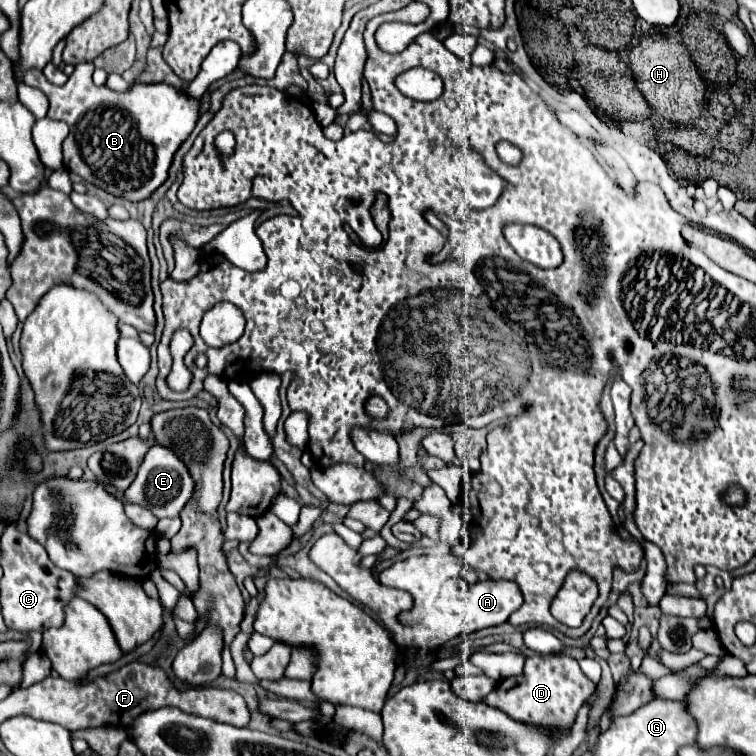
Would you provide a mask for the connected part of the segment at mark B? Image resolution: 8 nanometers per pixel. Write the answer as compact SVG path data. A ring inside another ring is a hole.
M78 64L66 86L54 86L46 80L42 70L22 70L22 80L28 86L40 88L48 100L48 118L62 120L70 126L70 134L64 140L64 166L76 172L86 182L132 202L146 200L166 178L172 164L172 156L178 146L190 136L200 118L200 98L192 98L186 90L178 90L170 84L140 84L134 82L126 92L110 90L108 86L96 86L92 82L92 64Z

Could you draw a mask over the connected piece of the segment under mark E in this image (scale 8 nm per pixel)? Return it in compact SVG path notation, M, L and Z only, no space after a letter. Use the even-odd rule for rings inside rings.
M156 444L146 454L136 480L126 490L126 500L132 504L150 506L152 514L158 518L174 518L182 512L186 502L192 498L192 490L194 490L192 474L188 474L188 468L184 466L184 462L180 462L180 458L172 450Z

